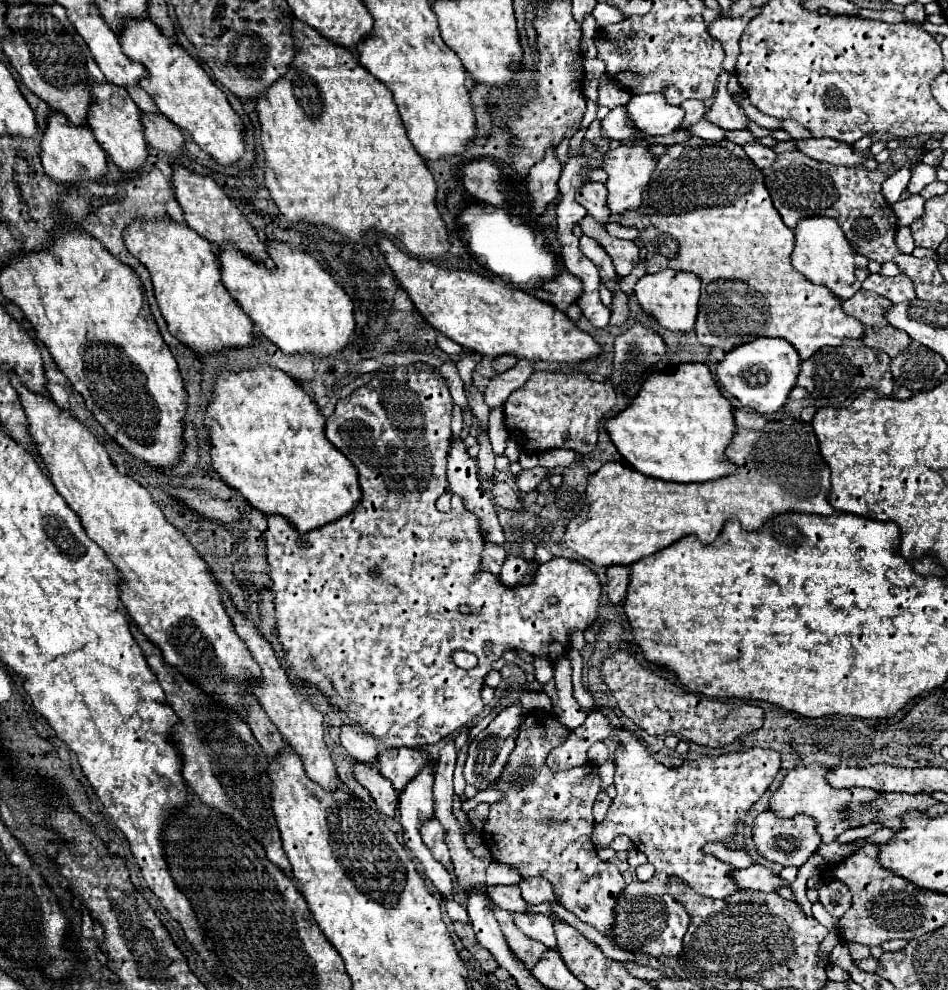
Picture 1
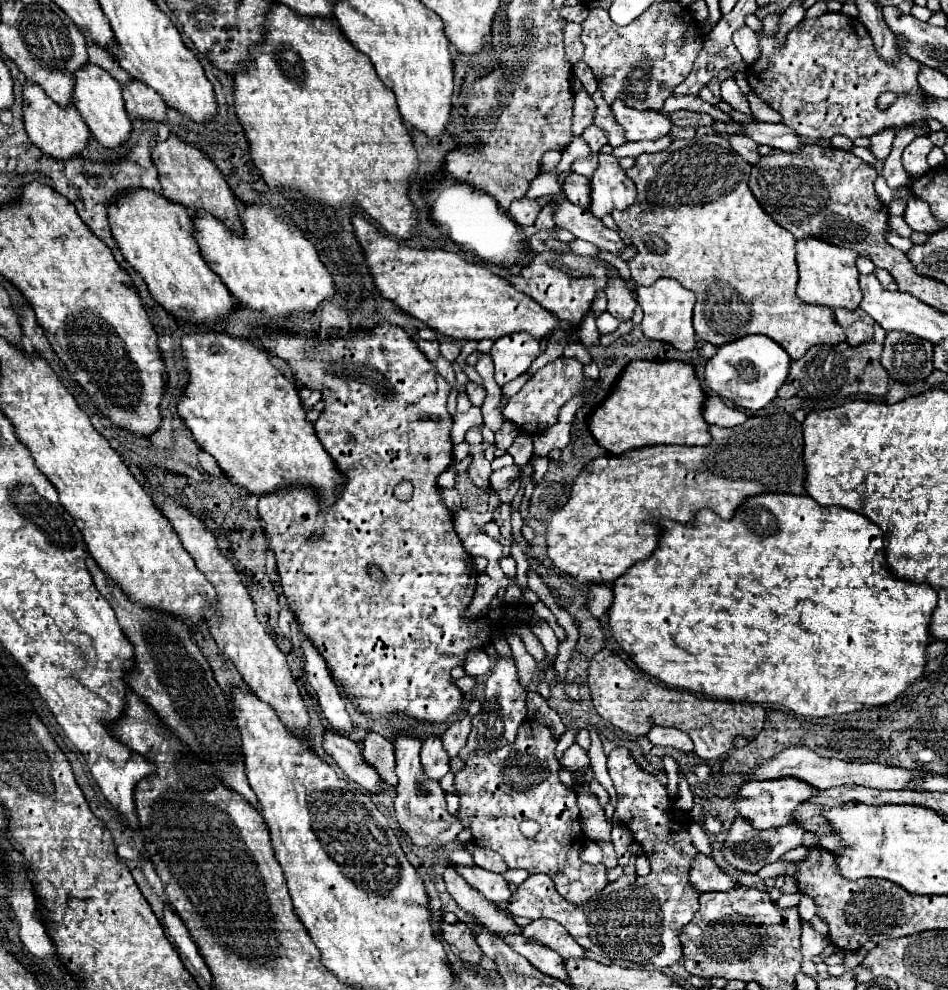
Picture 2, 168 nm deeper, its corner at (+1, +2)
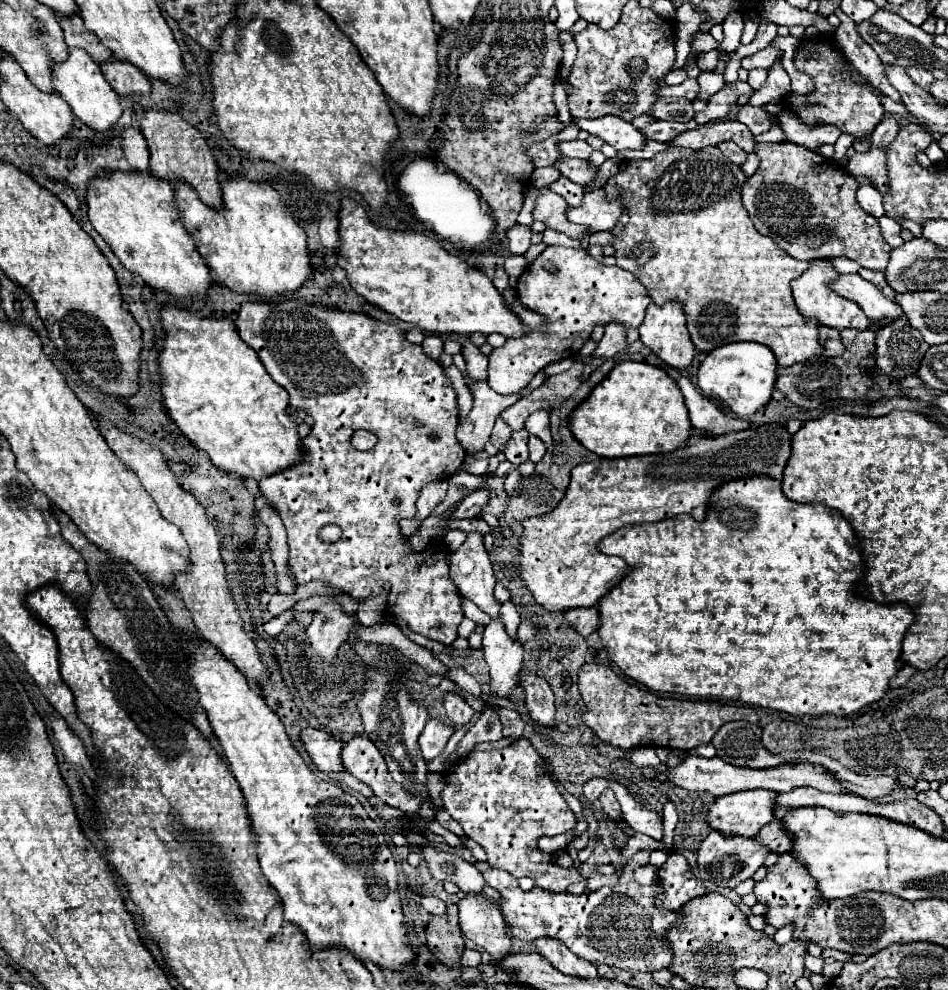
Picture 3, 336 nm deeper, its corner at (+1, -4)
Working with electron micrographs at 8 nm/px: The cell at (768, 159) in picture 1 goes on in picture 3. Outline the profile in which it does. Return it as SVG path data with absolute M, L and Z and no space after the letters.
M725 141L725 143L719 143L717 147L719 147L721 153L723 153L731 163L735 163L735 165L741 165L741 163L747 159L747 153L745 153L741 147L737 147L735 143Z

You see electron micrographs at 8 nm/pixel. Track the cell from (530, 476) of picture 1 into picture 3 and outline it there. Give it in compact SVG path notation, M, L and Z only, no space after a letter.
M479 489L479 491L473 491L473 493L465 495L465 497L457 503L455 511L451 513L451 519L477 517L477 515L483 511L487 499L489 499L489 491L487 491L487 489Z

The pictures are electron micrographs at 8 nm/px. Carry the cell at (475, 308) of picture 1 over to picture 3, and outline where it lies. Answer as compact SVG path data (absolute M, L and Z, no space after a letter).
M341 199L339 209L339 249L337 263L347 271L349 283L357 295L365 297L371 305L417 325L421 331L429 333L461 333L471 335L475 331L483 335L501 333L505 337L517 337L523 331L523 323L519 317L505 305L503 295L495 289L491 279L481 273L477 267L471 267L459 257L445 251L439 241L407 231L393 231L385 227L377 227L365 213L365 209L353 199Z

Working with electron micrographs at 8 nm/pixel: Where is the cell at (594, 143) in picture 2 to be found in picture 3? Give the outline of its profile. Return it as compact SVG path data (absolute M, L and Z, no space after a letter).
M565 141L565 143L559 143L559 153L563 157L577 157L577 159L587 159L591 155L591 147L585 143L585 141Z

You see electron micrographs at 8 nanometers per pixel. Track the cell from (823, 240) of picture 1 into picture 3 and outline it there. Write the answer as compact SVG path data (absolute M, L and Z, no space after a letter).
M813 261L811 267L797 279L791 281L791 287L795 287L795 305L797 311L805 317L805 319L815 319L819 325L825 327L835 327L835 329L859 329L863 331L869 325L869 319L865 317L865 313L847 299L841 299L835 291L829 289L829 281L833 281L839 273L833 269L833 265L829 261Z

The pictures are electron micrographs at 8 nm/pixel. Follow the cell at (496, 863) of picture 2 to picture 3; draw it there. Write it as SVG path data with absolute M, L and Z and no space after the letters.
M489 869L483 873L487 885L501 895L501 915L511 929L511 937L523 941L535 941L539 937L551 937L567 945L571 953L593 963L605 963L625 971L657 971L669 965L673 957L669 945L663 939L665 927L677 923L677 911L657 911L653 907L653 895L657 885L641 887L639 883L627 883L623 887L601 887L583 895L549 893L541 887L521 891L518 880L507 871Z

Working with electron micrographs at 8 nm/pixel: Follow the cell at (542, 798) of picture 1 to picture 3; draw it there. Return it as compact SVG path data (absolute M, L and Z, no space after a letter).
M517 739L503 749L471 751L445 775L441 801L447 813L463 827L465 835L485 849L491 867L509 871L517 879L531 877L537 887L553 893L561 893L571 883L583 881L579 869L563 869L549 859L549 853L537 849L541 835L567 833L577 821L553 779L545 773L543 759L529 739Z

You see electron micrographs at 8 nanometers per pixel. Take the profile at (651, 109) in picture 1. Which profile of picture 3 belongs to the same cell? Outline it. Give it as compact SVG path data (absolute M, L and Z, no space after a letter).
M603 115L599 119L575 119L575 125L589 135L603 139L607 145L621 149L643 149L645 137L631 123L617 119L613 115Z

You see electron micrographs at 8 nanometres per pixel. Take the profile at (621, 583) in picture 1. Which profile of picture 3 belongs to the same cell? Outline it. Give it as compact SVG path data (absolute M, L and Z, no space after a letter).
M581 607L581 609L573 609L573 611L567 611L565 615L565 621L583 637L587 637L589 633L593 633L597 627L599 627L599 611L597 607Z

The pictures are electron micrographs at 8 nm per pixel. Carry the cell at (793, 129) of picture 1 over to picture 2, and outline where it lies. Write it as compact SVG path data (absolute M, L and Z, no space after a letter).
M749 93L749 105L751 105L751 113L763 121L763 123L781 123L781 115L771 109L765 101L761 101L761 97L757 97L755 93Z

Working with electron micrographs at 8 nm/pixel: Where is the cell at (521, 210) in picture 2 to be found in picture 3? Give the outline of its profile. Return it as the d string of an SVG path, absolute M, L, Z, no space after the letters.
M515 225L509 229L509 253L511 255L523 255L529 249L529 237L531 229L523 225Z

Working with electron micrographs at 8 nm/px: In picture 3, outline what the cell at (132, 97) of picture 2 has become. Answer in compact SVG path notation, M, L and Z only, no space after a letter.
M115 55L101 63L101 71L107 79L107 83L117 91L117 95L149 95L151 93L151 85L147 81L147 77L143 75L143 71L139 71L137 67L133 67L133 63L129 61L121 61Z

